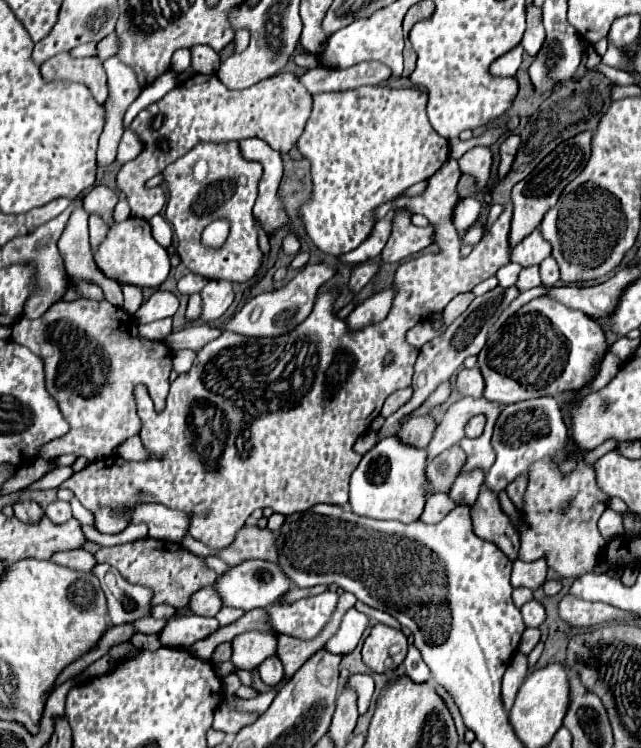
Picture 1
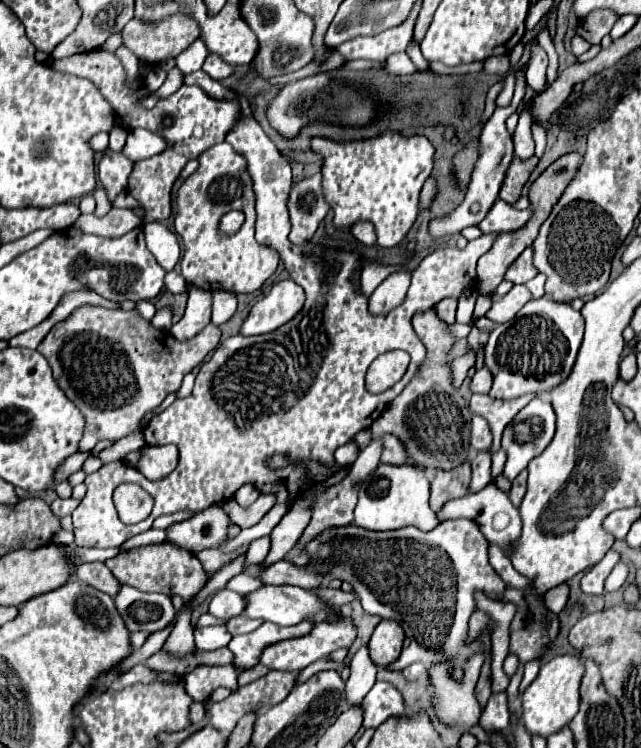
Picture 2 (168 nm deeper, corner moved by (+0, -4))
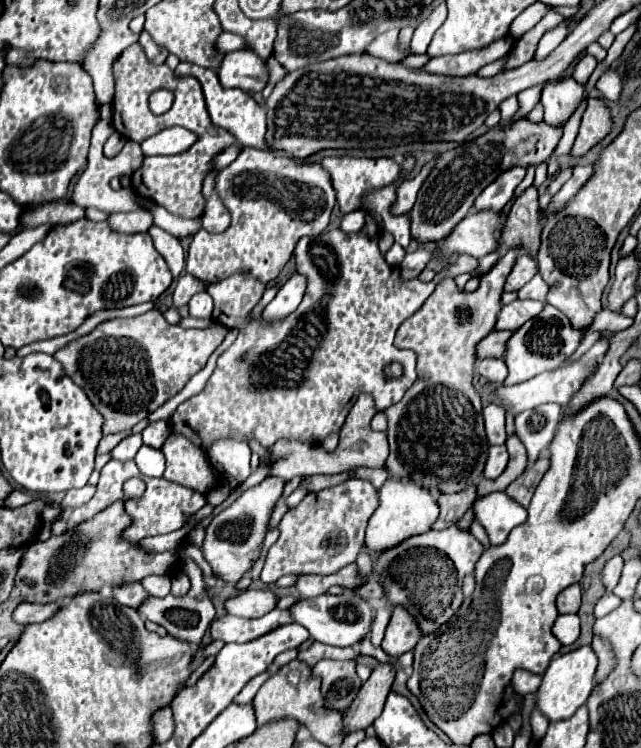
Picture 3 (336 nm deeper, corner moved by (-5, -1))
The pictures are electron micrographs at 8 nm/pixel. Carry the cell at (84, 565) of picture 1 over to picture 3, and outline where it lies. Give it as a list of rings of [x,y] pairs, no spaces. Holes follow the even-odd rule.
[[[124,583],[118,587],[112,587],[112,591],[114,591],[116,601],[122,605],[128,605],[128,607],[138,607],[140,599],[144,599],[144,595],[148,595],[140,583]]]

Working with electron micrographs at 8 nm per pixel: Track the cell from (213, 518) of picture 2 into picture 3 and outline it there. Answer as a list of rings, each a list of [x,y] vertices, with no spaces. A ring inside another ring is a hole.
[[[266,477],[262,483],[242,491],[226,509],[222,509],[218,515],[212,517],[204,533],[202,553],[218,577],[226,581],[240,581],[240,577],[252,567],[252,561],[258,557],[262,539],[266,535],[266,523],[270,519],[276,501],[282,495],[282,489],[284,479]]]

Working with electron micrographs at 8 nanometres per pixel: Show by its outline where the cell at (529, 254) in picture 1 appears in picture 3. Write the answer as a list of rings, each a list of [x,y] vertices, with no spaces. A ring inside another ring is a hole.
[[[528,253],[520,255],[520,259],[516,259],[516,265],[512,269],[512,273],[506,279],[506,287],[504,291],[518,291],[524,283],[528,283],[534,275],[538,273],[538,265],[536,259]]]

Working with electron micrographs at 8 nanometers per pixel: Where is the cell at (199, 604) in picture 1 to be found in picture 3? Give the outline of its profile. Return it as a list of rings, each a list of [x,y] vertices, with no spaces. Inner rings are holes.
[[[246,589],[238,595],[226,599],[226,613],[238,617],[260,617],[272,611],[276,605],[276,595],[262,589]]]

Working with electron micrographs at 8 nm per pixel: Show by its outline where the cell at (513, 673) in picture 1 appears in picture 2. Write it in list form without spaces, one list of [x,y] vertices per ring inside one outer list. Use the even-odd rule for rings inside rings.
[[[491,694],[479,726],[485,732],[505,732],[509,726],[509,710],[507,710],[507,694]]]

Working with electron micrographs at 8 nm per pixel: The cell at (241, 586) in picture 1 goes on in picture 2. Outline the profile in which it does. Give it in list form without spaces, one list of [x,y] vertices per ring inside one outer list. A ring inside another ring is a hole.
[[[263,586],[251,594],[247,594],[247,610],[245,616],[249,618],[263,618],[269,622],[275,622],[279,626],[295,626],[301,622],[301,618],[311,618],[311,622],[319,624],[325,622],[331,616],[331,604],[327,604],[325,600],[321,600],[319,596],[315,596],[309,590],[297,588],[297,586]]]

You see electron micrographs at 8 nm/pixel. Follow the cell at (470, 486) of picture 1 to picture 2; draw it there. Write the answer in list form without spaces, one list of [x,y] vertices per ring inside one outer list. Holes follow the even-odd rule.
[[[477,452],[475,458],[471,460],[471,468],[473,468],[473,478],[469,490],[479,492],[483,490],[483,486],[487,486],[487,482],[491,482],[491,454]]]

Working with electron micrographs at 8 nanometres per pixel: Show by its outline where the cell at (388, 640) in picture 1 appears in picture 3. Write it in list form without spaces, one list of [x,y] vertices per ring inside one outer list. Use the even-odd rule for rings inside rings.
[[[394,607],[390,623],[386,627],[382,649],[392,657],[400,657],[402,653],[410,651],[418,643],[418,639],[420,639],[420,629],[416,627],[412,615],[408,617],[408,611],[404,611],[402,607]]]

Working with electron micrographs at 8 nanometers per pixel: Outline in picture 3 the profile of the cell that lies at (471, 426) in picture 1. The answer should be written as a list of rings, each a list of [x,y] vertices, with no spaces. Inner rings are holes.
[[[500,405],[484,407],[484,423],[486,423],[486,437],[490,445],[502,445],[506,441],[504,431],[504,409]]]

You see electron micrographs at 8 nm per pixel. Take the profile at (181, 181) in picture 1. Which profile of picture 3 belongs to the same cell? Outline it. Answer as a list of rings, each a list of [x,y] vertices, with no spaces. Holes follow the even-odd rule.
[[[252,147],[242,149],[226,169],[218,171],[214,189],[220,195],[224,207],[228,209],[232,223],[224,233],[208,233],[206,229],[196,231],[188,249],[190,265],[186,257],[186,273],[190,271],[196,279],[204,281],[206,285],[222,281],[234,273],[250,275],[260,283],[268,283],[276,279],[282,267],[292,257],[298,239],[304,235],[320,235],[328,227],[332,207],[336,205],[336,191],[332,187],[332,179],[320,163],[298,165],[290,161],[290,157],[280,155],[276,151],[266,153],[266,151],[256,151]]]

